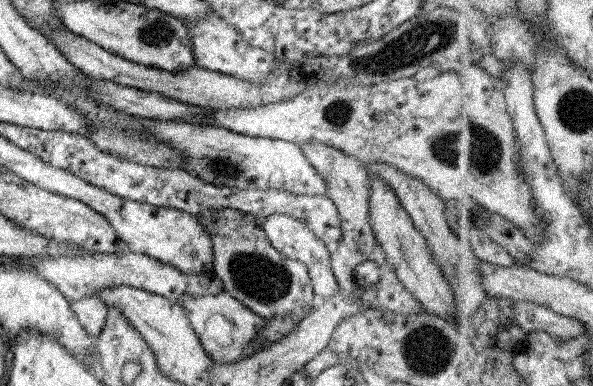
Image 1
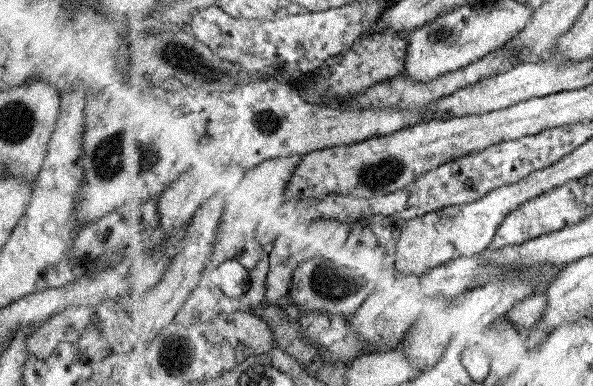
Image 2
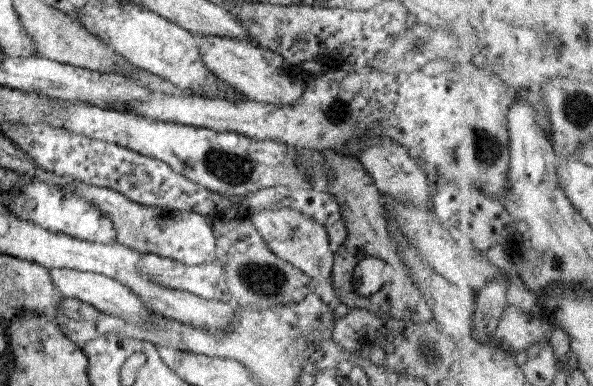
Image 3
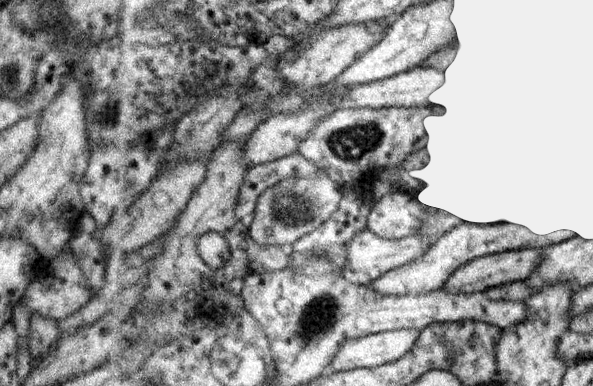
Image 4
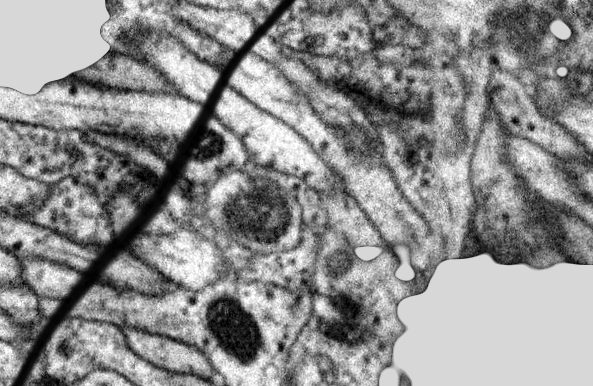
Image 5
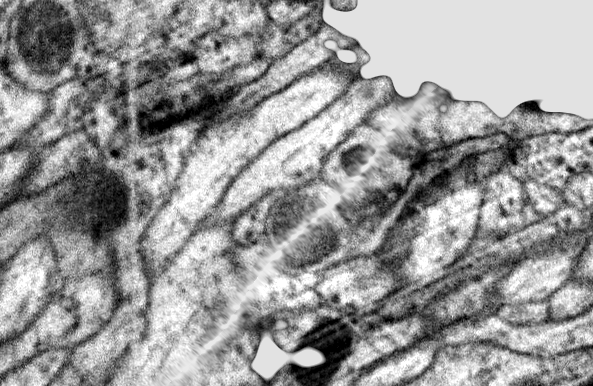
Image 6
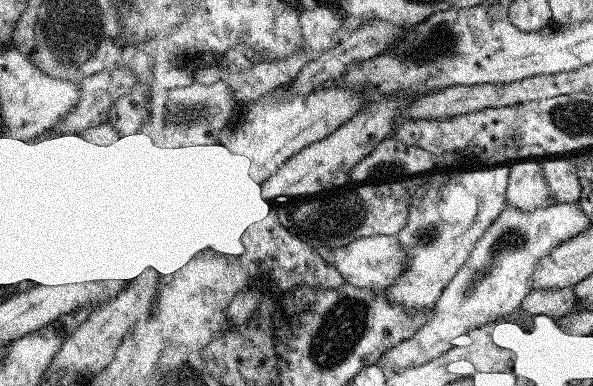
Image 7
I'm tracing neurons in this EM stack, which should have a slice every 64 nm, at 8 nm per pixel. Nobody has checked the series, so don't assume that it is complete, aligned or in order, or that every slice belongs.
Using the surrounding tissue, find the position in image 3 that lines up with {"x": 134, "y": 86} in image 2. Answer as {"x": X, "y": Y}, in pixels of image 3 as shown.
{"x": 466, "y": 68}

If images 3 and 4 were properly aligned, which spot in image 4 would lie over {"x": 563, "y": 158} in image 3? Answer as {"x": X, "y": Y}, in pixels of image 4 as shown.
{"x": 24, "y": 123}

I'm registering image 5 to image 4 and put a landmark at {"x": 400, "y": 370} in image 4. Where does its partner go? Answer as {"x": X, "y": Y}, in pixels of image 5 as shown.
{"x": 147, "y": 375}

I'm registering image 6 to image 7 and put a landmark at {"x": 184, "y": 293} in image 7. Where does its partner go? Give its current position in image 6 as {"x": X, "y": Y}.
{"x": 174, "y": 316}

